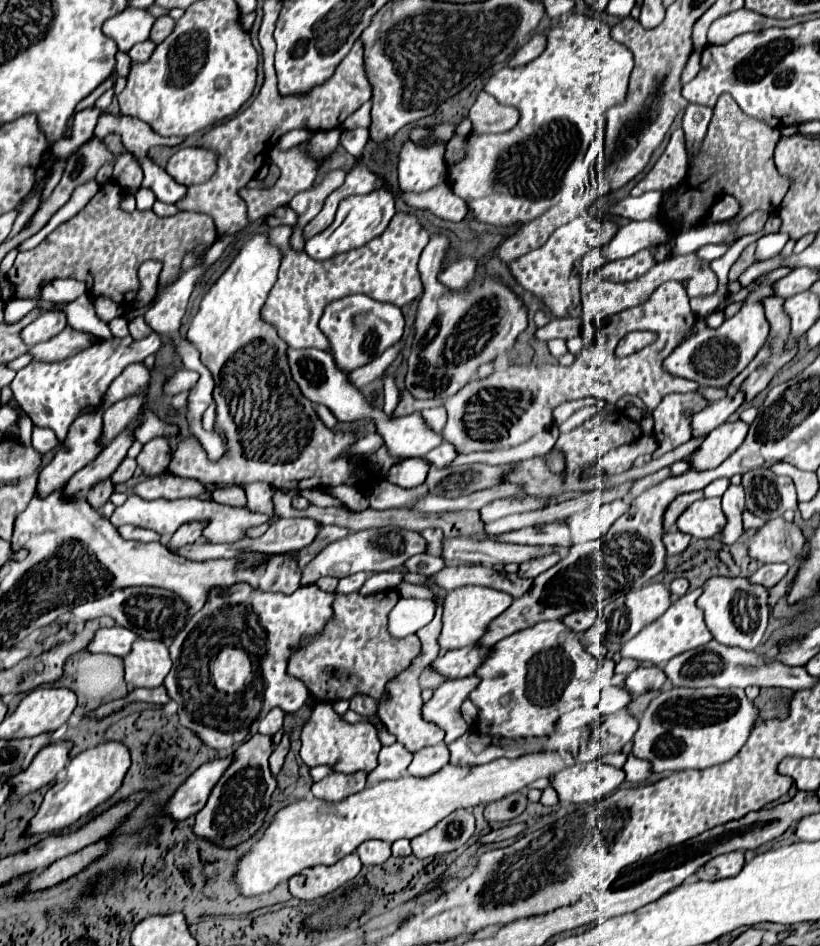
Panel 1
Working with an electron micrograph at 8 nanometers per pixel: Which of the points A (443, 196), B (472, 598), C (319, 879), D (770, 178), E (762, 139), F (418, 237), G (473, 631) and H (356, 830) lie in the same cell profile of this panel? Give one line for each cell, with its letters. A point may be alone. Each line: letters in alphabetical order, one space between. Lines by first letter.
A
B G
C
D E
F
H

